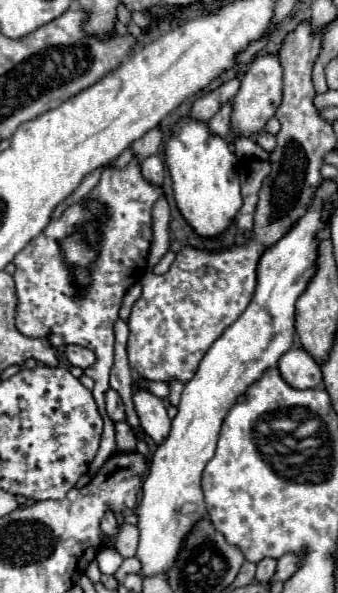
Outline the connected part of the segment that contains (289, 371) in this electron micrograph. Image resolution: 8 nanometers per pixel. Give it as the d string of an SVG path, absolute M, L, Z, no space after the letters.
M291 348L289 352L285 352L279 362L277 368L283 376L283 380L297 388L297 390L307 390L307 388L315 388L321 382L321 368L319 364L303 350L303 348Z

